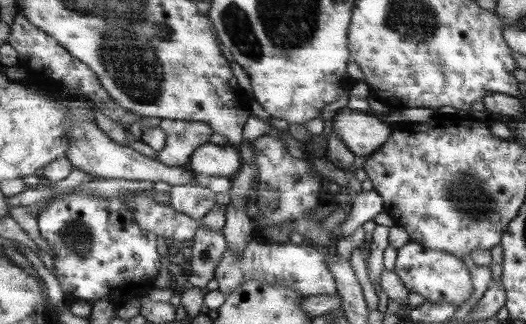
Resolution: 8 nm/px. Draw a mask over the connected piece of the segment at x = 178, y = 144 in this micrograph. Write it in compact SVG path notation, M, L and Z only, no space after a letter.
M162 119L159 125L166 131L167 145L156 159L170 166L189 166L194 151L215 133L210 124L198 121Z

